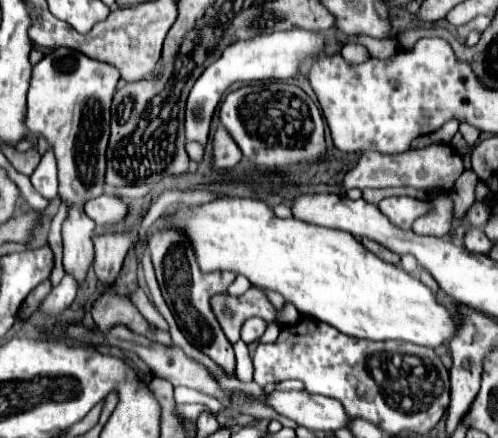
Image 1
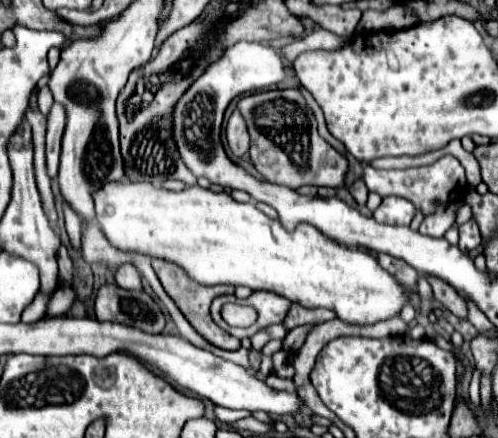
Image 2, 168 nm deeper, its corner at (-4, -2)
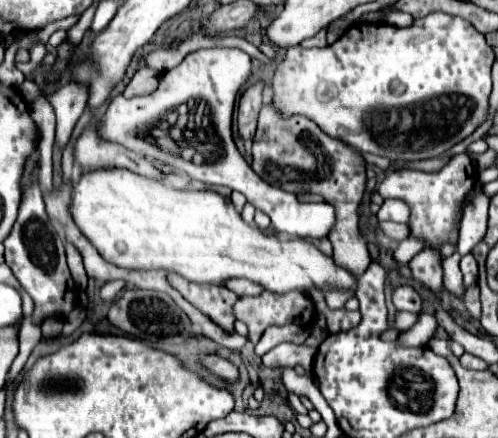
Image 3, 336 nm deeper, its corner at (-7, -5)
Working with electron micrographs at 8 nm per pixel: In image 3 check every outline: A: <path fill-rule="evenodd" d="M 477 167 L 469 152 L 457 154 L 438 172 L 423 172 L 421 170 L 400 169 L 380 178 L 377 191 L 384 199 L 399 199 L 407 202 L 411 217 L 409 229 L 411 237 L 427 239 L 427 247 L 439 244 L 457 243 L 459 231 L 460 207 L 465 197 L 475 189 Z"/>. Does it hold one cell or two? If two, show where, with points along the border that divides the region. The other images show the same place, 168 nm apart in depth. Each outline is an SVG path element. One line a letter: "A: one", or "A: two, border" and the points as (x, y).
A: one

